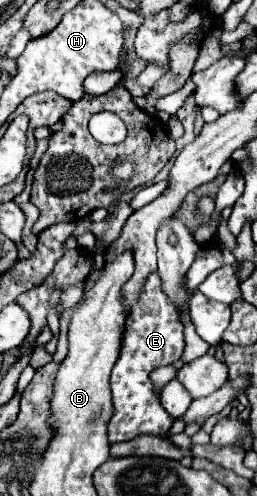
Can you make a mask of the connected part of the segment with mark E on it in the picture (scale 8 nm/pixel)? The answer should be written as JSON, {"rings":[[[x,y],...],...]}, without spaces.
{"rings":[[[152,274],[148,276],[146,286],[140,292],[138,304],[132,308],[126,320],[124,344],[120,350],[120,358],[112,370],[110,386],[112,386],[114,414],[108,424],[110,442],[132,440],[140,434],[162,436],[170,430],[174,418],[158,402],[158,396],[154,394],[148,374],[156,366],[166,366],[178,360],[182,356],[182,350],[184,350],[184,336],[182,336],[182,324],[178,322],[178,312],[162,292],[158,274]]]}

